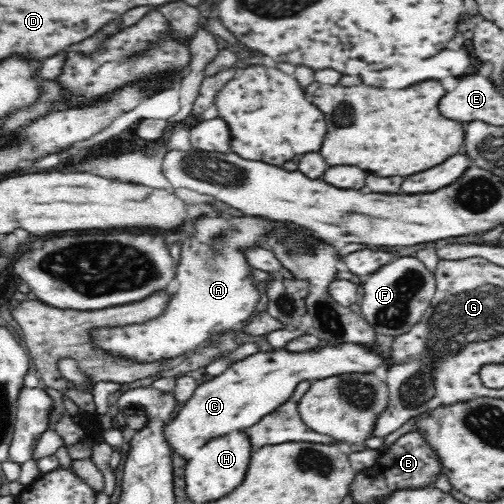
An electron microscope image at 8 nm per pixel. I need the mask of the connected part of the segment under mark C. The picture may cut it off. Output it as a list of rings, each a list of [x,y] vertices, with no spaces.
[[[327,344],[296,353],[286,348],[258,351],[232,364],[220,376],[197,386],[178,416],[166,425],[165,437],[173,452],[188,460],[214,436],[244,431],[258,424],[264,416],[278,410],[292,397],[302,382],[312,384],[330,376],[350,375],[352,372],[366,374],[380,366],[384,367],[384,362],[386,358],[380,356],[374,348],[364,348],[360,344]]]

